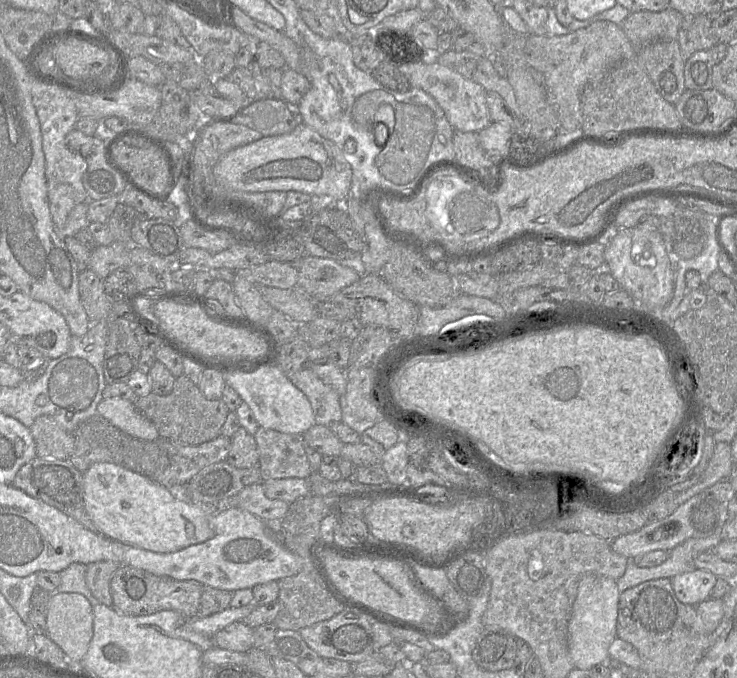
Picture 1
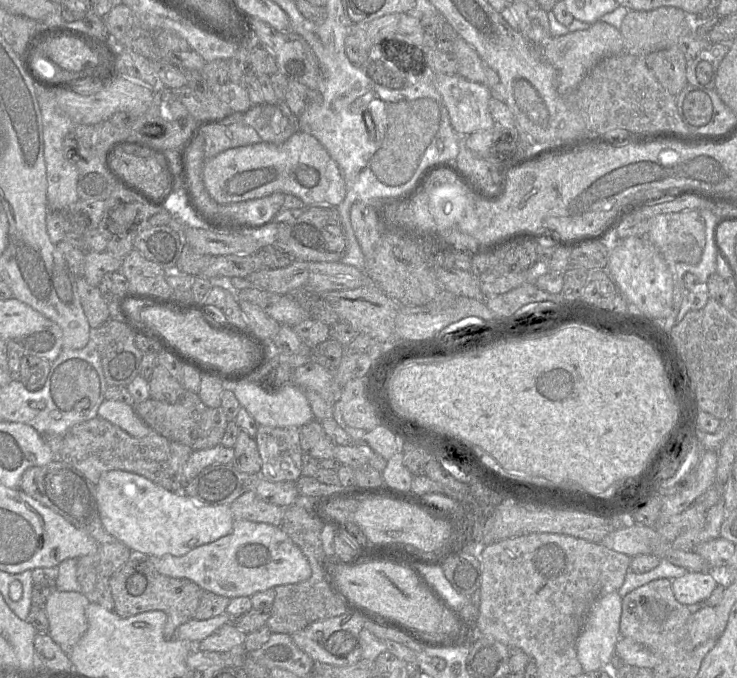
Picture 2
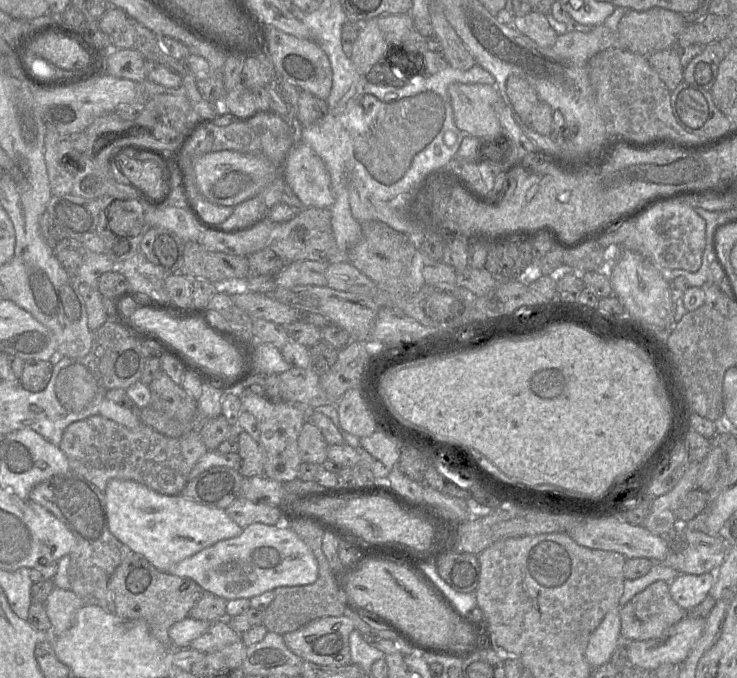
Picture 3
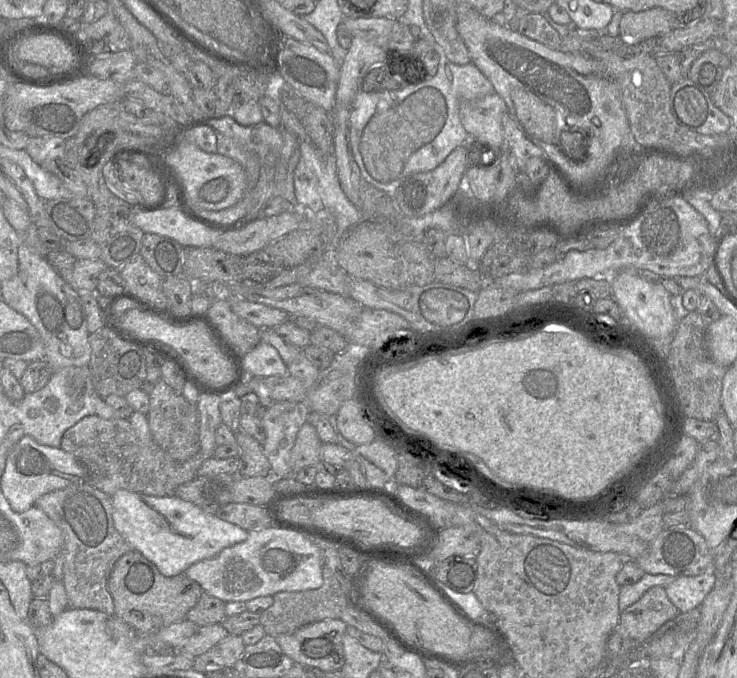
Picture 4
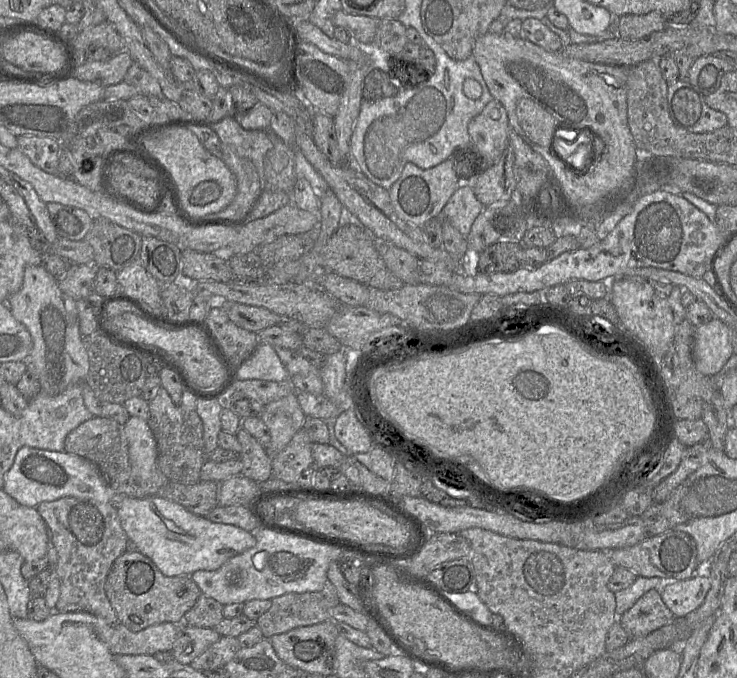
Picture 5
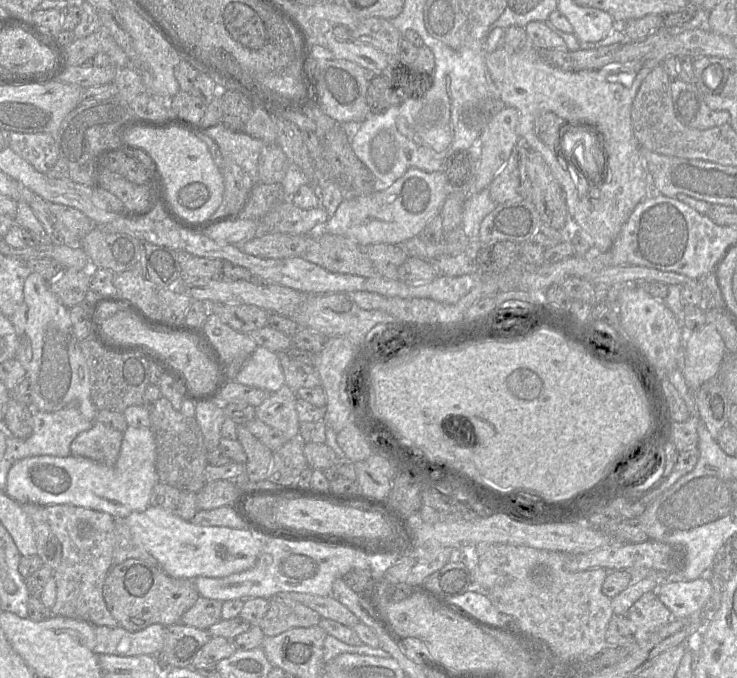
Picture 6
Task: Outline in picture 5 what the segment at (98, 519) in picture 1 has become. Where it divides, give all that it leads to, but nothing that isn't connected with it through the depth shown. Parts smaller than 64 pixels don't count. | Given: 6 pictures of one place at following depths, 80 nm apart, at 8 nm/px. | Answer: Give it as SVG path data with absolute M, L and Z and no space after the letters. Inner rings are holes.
M158 495L122 497L117 503L117 513L130 542L167 577L191 575L198 570L217 570L230 558L254 547L257 542L249 531L230 524L211 522Z

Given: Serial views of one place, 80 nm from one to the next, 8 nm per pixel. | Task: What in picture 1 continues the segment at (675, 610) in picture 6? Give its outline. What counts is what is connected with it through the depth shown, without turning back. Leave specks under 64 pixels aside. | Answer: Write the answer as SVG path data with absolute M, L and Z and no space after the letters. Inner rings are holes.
M695 569L671 578L672 587L678 600L694 606L710 597L716 580L717 576L705 569Z

